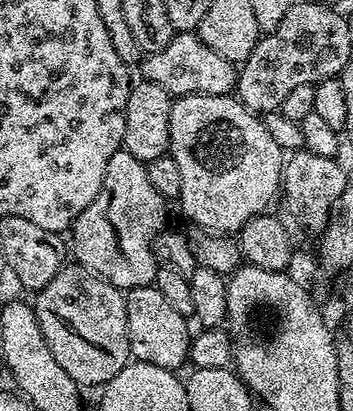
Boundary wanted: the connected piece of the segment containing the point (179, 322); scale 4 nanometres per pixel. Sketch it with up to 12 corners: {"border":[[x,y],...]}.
{"border":[[152,285],[127,290],[128,351],[180,371],[189,318]]}

